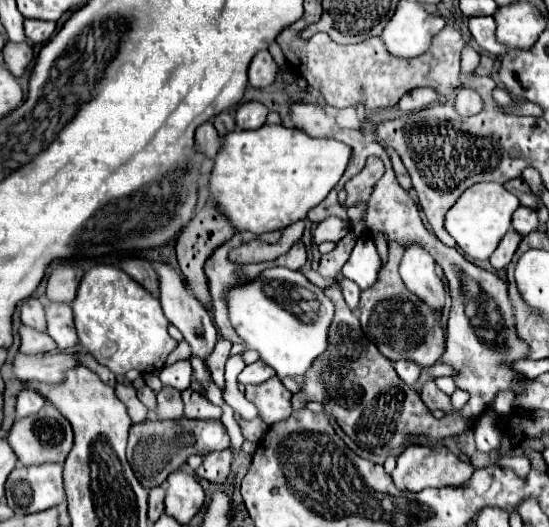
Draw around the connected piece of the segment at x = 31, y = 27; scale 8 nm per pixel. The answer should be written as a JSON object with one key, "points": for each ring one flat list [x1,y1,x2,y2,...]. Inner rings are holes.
{"points":[[25,19,25,35,31,43,47,43,53,33,55,33,55,23,53,21,39,21,39,19]]}

